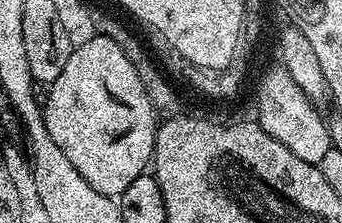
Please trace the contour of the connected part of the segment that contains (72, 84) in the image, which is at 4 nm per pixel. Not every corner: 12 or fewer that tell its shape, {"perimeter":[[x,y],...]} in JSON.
{"perimeter":[[96,34],[42,116],[80,177],[120,197],[160,126],[124,50]]}

